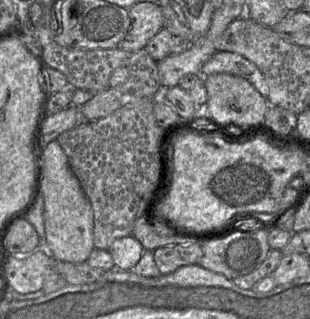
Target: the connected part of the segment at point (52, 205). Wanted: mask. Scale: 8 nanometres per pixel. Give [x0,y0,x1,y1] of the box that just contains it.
[38,140,94,263]

